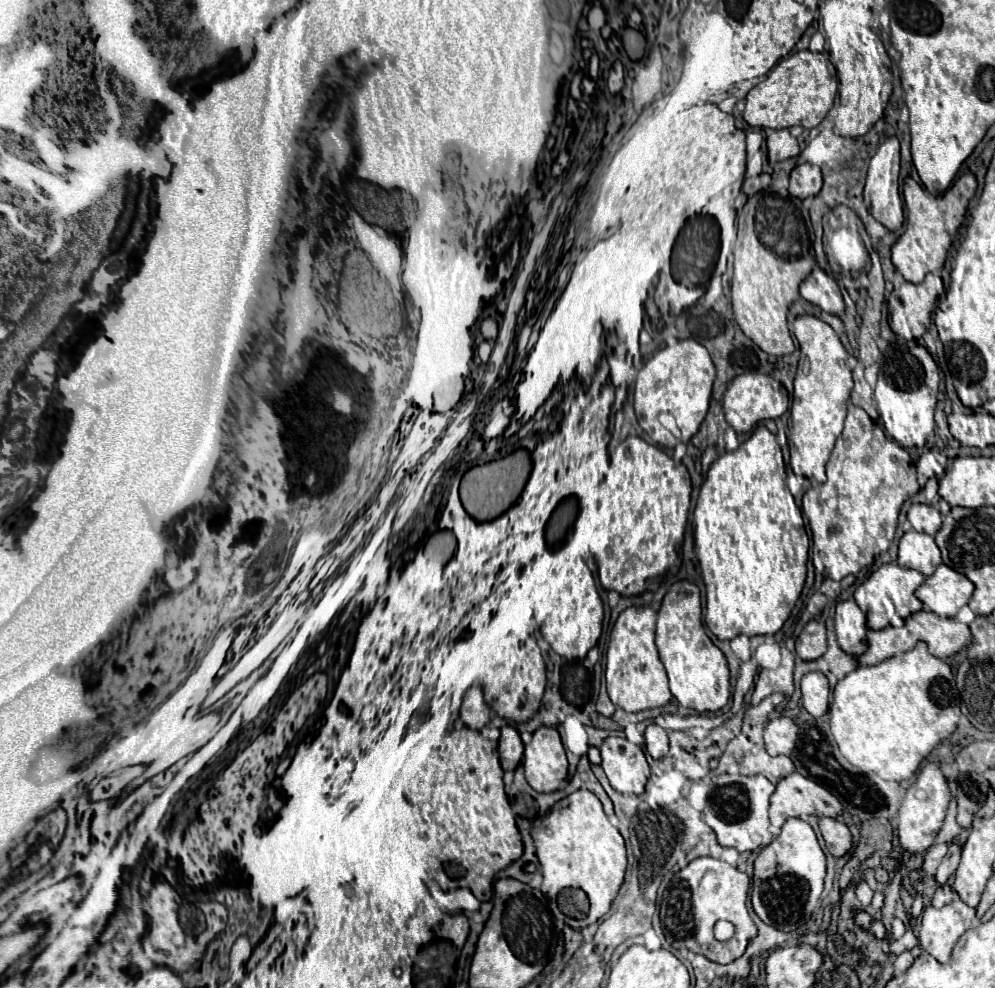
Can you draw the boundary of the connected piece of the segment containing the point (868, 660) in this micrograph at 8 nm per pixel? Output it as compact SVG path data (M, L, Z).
M920 611L905 619L904 626L895 628L892 626L882 630L870 630L868 632L868 648L862 656L858 656L860 666L870 666L870 664L880 664L882 660L888 660L892 656L912 650L917 642L924 641L927 643L928 650L932 656L952 656L956 654L964 644L970 644L970 628L962 622L956 620L942 620L940 616L936 616L933 612Z

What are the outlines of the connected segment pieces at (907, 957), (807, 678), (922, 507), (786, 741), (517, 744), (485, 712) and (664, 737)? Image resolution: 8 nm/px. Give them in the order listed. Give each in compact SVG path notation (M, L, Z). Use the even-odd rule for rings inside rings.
M916 946L914 950L906 950L906 952L902 952L902 954L898 954L898 956L894 956L894 960L892 960L892 964L894 964L894 968L896 968L896 972L904 972L904 970L908 970L908 966L914 962L914 958L920 954L920 948Z
M808 672L802 676L800 688L802 688L802 706L814 718L824 716L828 710L828 698L830 698L830 686L826 676L822 672Z
M912 504L908 510L908 520L914 530L926 532L930 536L934 536L942 524L942 516L938 514L938 510L928 504Z
M788 718L770 720L764 730L764 746L770 756L790 754L798 736L798 726Z
M512 726L502 728L502 736L498 742L498 754L500 754L500 766L502 770L514 770L524 754L524 744L520 740L520 734Z
M472 686L464 694L464 702L460 706L460 718L472 730L480 730L488 724L490 708L486 706L486 702L482 698L482 688L480 686Z
M650 724L644 732L646 738L646 750L652 758L662 758L668 752L668 734L664 728Z

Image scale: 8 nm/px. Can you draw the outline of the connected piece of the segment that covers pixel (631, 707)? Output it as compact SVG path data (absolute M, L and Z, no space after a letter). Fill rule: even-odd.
M632 606L618 616L610 632L606 650L606 690L610 700L626 712L660 708L672 698L664 666L654 646L654 628L656 612L648 606Z

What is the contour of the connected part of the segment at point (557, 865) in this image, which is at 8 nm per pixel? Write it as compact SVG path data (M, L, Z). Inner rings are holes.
M578 790L578 792L562 798L560 802L556 802L546 816L534 820L530 834L534 838L536 856L540 860L540 868L542 868L542 876L544 876L542 892L548 898L552 914L558 920L572 926L574 930L580 930L580 928L586 928L586 926L598 922L610 910L612 900L616 898L620 884L624 880L624 872L626 872L624 838L620 836L618 828L614 828L608 822L600 800L588 790Z

